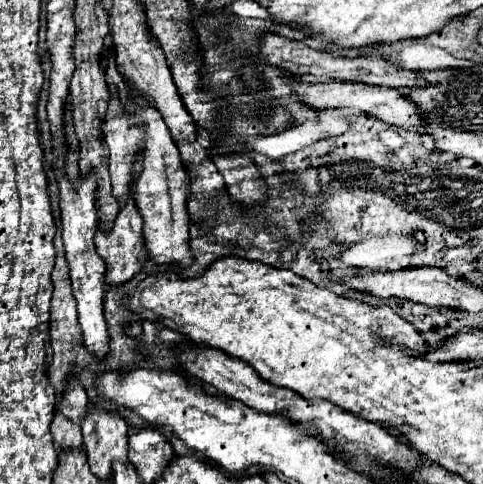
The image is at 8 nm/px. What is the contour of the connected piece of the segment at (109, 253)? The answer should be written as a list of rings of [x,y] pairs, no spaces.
[[[128,198],[126,204],[120,208],[112,226],[102,228],[102,224],[98,222],[94,242],[96,242],[98,254],[104,258],[106,266],[108,266],[108,270],[106,270],[108,284],[126,282],[140,270],[140,260],[142,260],[142,256],[146,256],[146,246],[144,246],[144,236],[142,236],[142,216],[132,198]]]

